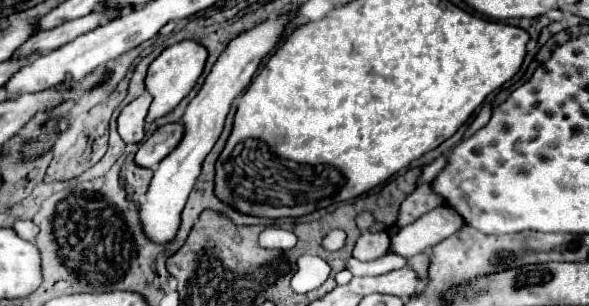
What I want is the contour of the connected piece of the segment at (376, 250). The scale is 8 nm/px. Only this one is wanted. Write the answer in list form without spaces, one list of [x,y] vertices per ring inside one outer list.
[[[364,231],[364,233],[360,235],[360,239],[356,241],[356,245],[354,245],[352,257],[360,259],[360,261],[372,261],[372,259],[382,257],[382,247],[384,247],[384,249],[388,247],[388,239],[386,239],[386,243],[382,241],[382,233]]]

